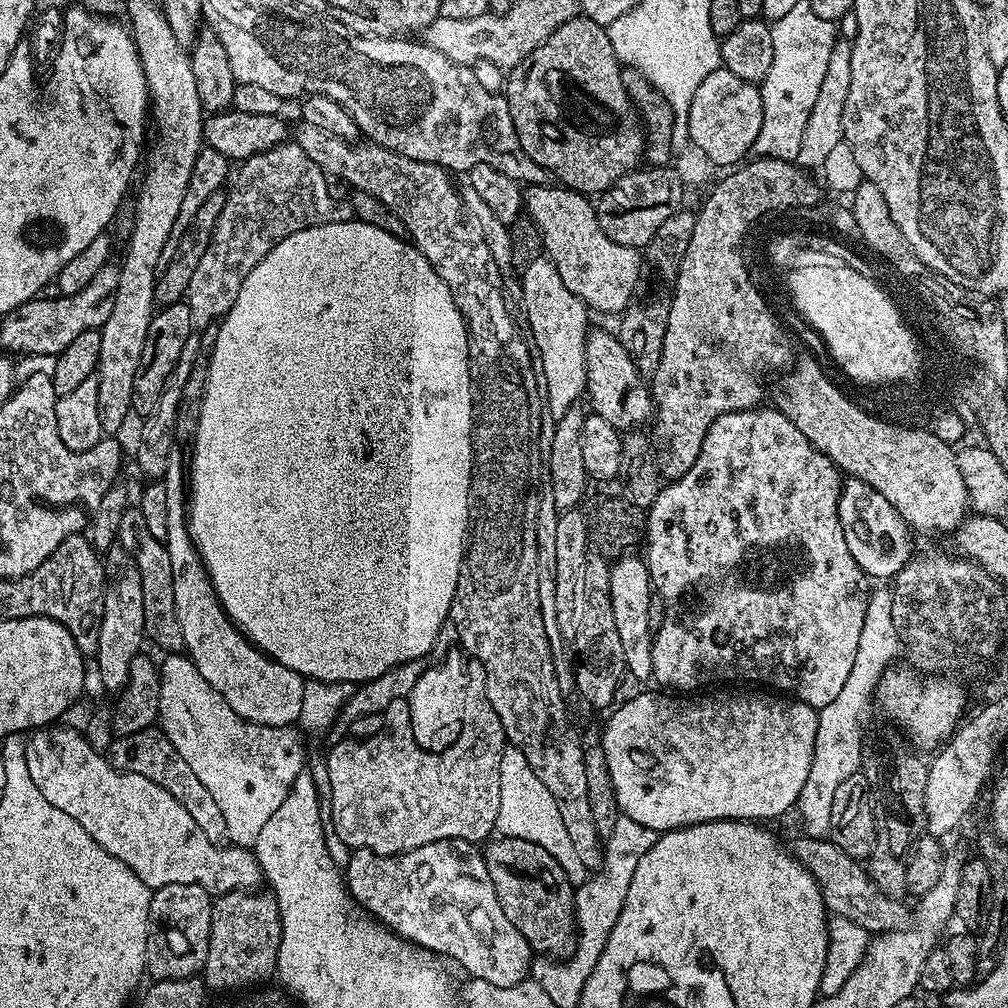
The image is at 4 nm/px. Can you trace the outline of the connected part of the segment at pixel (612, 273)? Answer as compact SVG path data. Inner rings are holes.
M563 186L548 187L529 187L524 208L527 219L536 223L543 251L558 270L562 282L566 282L566 290L588 305L593 313L623 313L633 303L632 295L640 284L641 253L607 236L598 222L593 201L585 193Z

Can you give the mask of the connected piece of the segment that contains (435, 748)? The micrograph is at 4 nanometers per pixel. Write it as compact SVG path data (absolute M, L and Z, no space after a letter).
M458 648L449 649L447 655L440 661L433 663L422 674L416 676L416 682L408 691L408 705L410 706L411 732L414 734L415 744L424 752L441 755L440 752L457 743L458 728L464 712L464 683L467 682L467 659L463 651Z

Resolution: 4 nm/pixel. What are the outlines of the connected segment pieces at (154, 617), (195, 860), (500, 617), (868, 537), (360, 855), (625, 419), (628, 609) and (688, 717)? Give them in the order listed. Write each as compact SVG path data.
M129 506L118 522L116 535L119 547L125 548L138 566L142 578L142 610L144 611L144 635L168 654L184 652L182 626L178 626L178 614L174 614L174 574L170 574L170 554L164 548L164 541L154 538L146 530L145 519L139 507Z
M60 727L42 728L27 737L24 753L34 786L42 790L50 806L58 806L58 810L70 814L102 850L130 866L147 888L197 884L215 898L227 892L247 892L261 887L262 873L255 851L214 846L174 794L158 786L158 782L142 778L142 774L118 771L107 755L96 753L83 731Z
M303 122L297 123L297 128L294 128L294 142L301 148L302 150L306 150L306 158L310 158L310 162L314 162L316 165L320 167L323 172L325 172L329 177L335 178L335 176L344 176L344 180L346 183L349 184L349 189L355 190L357 192L365 192L366 194L370 194L371 196L379 196L380 200L383 204L388 208L389 213L391 214L392 218L395 220L398 220L402 222L404 226L407 228L409 239L411 240L411 243L415 244L416 248L419 249L420 253L423 254L424 257L427 258L427 260L434 266L435 273L438 274L440 278L446 283L446 286L450 290L450 294L454 298L454 302L458 306L458 310L462 314L462 318L464 319L464 324L468 328L468 369L470 370L470 378L472 379L472 495L470 497L470 535L468 537L468 542L466 545L466 551L464 553L464 566L462 569L463 574L458 578L458 586L456 587L456 593L454 594L454 602L452 603L452 610L450 613L450 623L456 627L456 635L458 637L458 644L461 649L469 657L477 656L478 659L480 659L480 664L482 667L484 667L484 692L486 695L488 695L488 705L487 707L494 713L498 714L498 718L500 719L500 727L499 731L501 733L505 732L506 735L508 735L508 741L507 743L511 745L513 748L517 748L519 752L524 755L526 758L526 762L530 762L530 766L534 770L534 774L538 774L538 778L542 778L542 786L546 786L546 790L550 790L550 794L554 794L554 802L558 802L558 814L562 814L562 823L566 825L566 834L570 838L570 843L574 845L574 850L578 853L578 859L582 861L582 866L586 866L589 868L589 870L596 870L601 867L601 864L604 860L604 849L602 847L602 837L598 834L596 827L594 826L594 818L590 815L590 798L586 798L586 766L584 765L584 746L583 743L578 739L577 733L576 736L574 733L572 733L572 728L570 725L568 725L568 712L566 709L564 709L564 700L566 700L565 693L561 692L558 684L558 678L555 677L555 662L553 660L553 656L551 654L551 648L550 648L550 642L547 641L546 636L546 629L543 626L543 620L542 620L542 610L539 608L539 594L538 594L538 546L535 544L535 526L536 526L536 515L538 514L539 510L539 478L542 475L542 449L540 447L540 437L542 435L542 429L540 429L540 412L542 416L542 388L541 385L536 383L536 371L534 370L534 366L532 365L532 361L534 359L534 352L533 349L530 347L529 341L526 339L525 333L521 331L519 332L518 329L516 329L516 324L514 321L512 321L512 312L508 307L510 307L509 301L506 299L504 295L504 279L500 277L498 274L498 266L494 266L494 258L490 258L490 248L485 242L485 238L481 233L481 230L474 222L471 222L469 220L469 217L467 216L466 209L464 207L464 204L461 202L459 189L456 186L453 186L450 179L451 175L447 172L447 169L439 168L437 164L434 163L426 163L426 162L418 162L417 160L411 160L410 158L406 158L402 154L398 154L397 152L392 152L388 148L381 148L378 144L373 144L371 142L363 142L364 144L357 143L355 146L353 146L349 141L343 140L342 138L338 138L334 134L326 134L326 130L318 130L318 126L314 126L313 124L306 124Z
M845 479L836 509L842 522L846 546L850 546L850 554L865 576L876 582L891 581L904 569L904 565L913 559L913 533L890 506L890 502L886 502L886 498L878 494L878 490L866 486L866 482Z
M439 839L396 856L382 856L358 848L347 857L347 864L346 883L353 901L401 939L425 951L428 949L448 956L456 960L469 977L490 982L492 986L502 989L513 988L529 977L534 960L533 950L526 937L506 918L477 845L466 839Z
M592 330L586 338L586 400L592 403L591 411L595 415L606 418L610 426L621 430L639 429L653 419L654 405L649 385L634 366L630 354L626 354L626 346L622 346L615 331Z
M625 554L611 565L609 578L614 624L622 641L625 669L641 682L649 681L653 672L654 631L648 625L648 602L653 593L648 565L641 557L636 557L636 554Z
M641 690L636 698L613 707L608 725L603 725L602 728L602 743L606 754L606 766L610 768L610 782L614 786L614 794L618 798L621 813L632 818L634 822L663 834L671 832L674 828L689 828L692 824L705 824L711 820L768 822L764 820L772 820L775 816L790 811L791 808L793 811L802 794L802 786L806 786L806 778L810 774L814 734L818 734L817 709L784 694L773 694L768 690L752 691L756 692L728 692L725 696L704 696L701 700L688 700L692 698L681 698L676 694L665 694L663 691L660 693Z

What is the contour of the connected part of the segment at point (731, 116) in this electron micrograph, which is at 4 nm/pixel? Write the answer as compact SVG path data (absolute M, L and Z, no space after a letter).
M723 66L706 74L702 86L694 90L694 98L690 102L690 143L703 151L712 166L736 166L751 153L754 138L758 138L758 130L762 130L759 87L753 81L738 78L738 74L730 74L730 70Z

